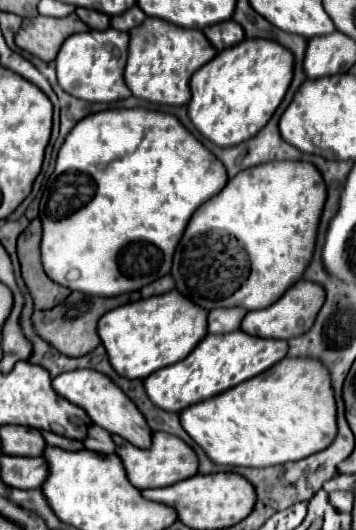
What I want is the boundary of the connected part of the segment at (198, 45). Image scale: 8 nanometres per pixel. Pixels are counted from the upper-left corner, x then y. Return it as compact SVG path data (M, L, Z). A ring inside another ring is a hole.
M146 17L146 21L130 29L130 47L124 79L134 97L160 105L186 105L190 101L190 77L208 63L218 51L206 41L200 29L182 29L168 21Z

